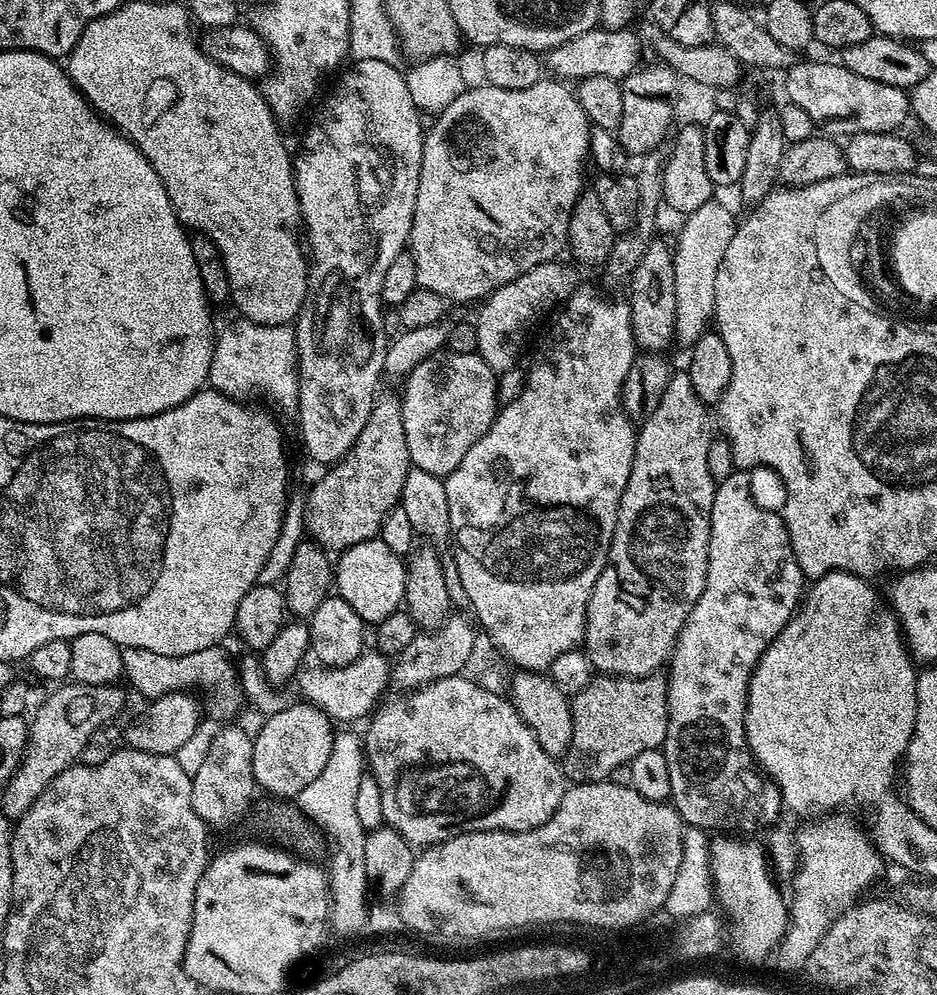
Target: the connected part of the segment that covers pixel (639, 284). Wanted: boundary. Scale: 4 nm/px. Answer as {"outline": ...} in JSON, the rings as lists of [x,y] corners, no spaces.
{"outline":[[[660,238],[653,239],[646,254],[638,258],[634,270],[626,281],[626,303],[632,319],[632,333],[636,339],[637,349],[648,354],[660,354],[677,339],[675,332],[675,298],[673,249],[664,245]]]}

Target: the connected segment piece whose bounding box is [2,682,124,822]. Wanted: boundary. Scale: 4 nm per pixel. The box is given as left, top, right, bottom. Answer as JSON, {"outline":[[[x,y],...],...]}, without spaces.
{"outline":[[[64,682],[57,687],[60,688],[57,692],[49,691],[45,695],[42,706],[31,717],[28,730],[28,745],[24,751],[23,760],[21,760],[16,772],[2,789],[5,812],[3,812],[3,815],[9,821],[15,822],[24,816],[26,810],[30,810],[30,806],[38,798],[38,794],[42,794],[42,790],[46,790],[46,786],[50,786],[50,782],[54,782],[54,778],[58,774],[62,774],[62,770],[71,768],[73,764],[80,760],[86,742],[90,742],[103,729],[100,727],[103,724],[110,723],[123,710],[124,692],[120,687],[119,683],[107,684],[106,686],[86,686],[75,682]]]}

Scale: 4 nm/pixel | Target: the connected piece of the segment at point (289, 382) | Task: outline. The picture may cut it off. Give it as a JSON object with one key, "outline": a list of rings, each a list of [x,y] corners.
{"outline":[[[236,318],[215,337],[209,385],[233,399],[248,398],[254,392],[264,392],[280,407],[292,411],[299,407],[300,376],[295,327],[289,324],[266,326]]]}

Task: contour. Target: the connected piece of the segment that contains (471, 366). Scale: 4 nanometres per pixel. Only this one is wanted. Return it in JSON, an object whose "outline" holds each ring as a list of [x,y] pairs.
{"outline":[[[447,350],[426,358],[406,377],[400,404],[411,467],[426,470],[426,474],[441,478],[458,470],[458,462],[466,458],[470,446],[474,446],[474,442],[478,442],[478,438],[482,438],[482,434],[486,434],[486,430],[490,430],[490,426],[496,421],[496,377],[493,365],[485,362],[476,352],[458,354]]]}

